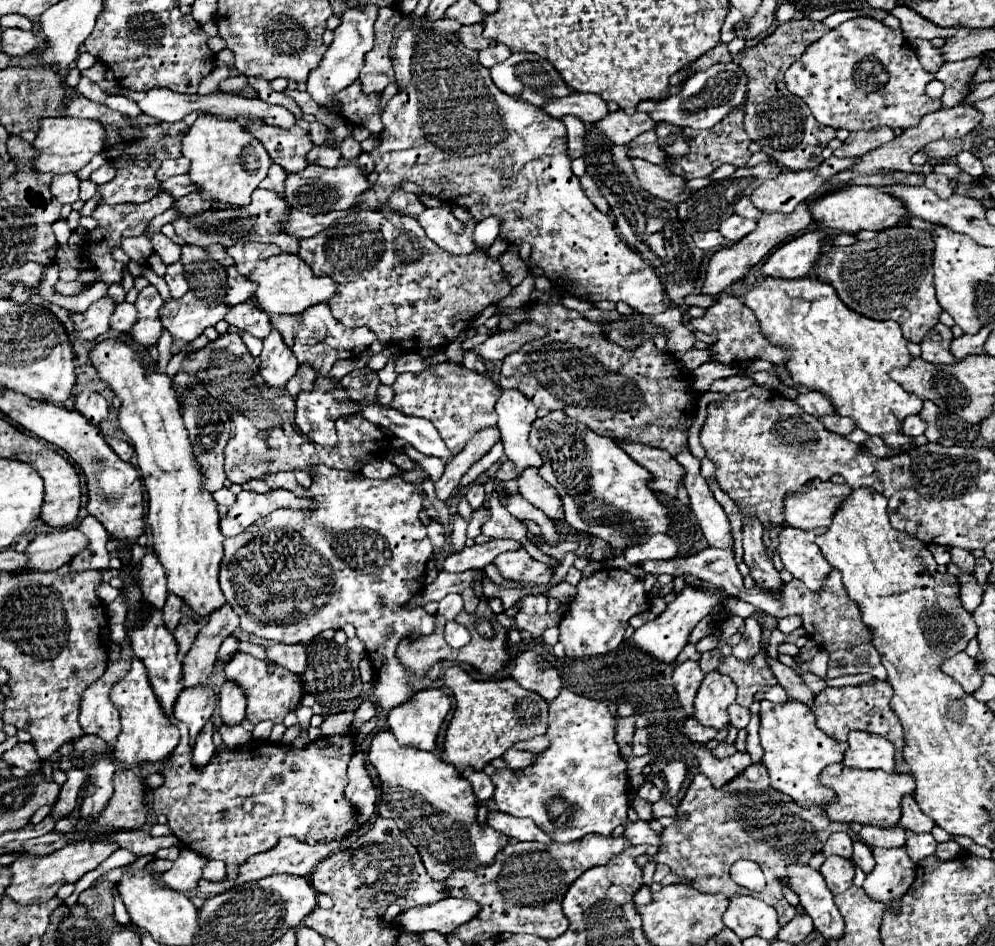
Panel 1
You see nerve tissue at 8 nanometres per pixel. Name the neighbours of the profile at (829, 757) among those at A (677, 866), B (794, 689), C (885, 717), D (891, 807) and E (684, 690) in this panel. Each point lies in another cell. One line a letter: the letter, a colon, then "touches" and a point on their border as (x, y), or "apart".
A: touches (785, 793)
B: touches (800, 701)
C: touches (822, 730)
D: touches (827, 785)
E: apart

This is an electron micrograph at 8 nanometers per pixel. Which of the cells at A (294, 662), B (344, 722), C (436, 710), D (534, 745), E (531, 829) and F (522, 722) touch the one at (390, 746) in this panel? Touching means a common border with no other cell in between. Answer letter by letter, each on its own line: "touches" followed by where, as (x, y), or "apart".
A: apart
B: apart
C: touches (409, 746)
D: apart
E: touches (498, 830)
F: touches (448, 762)

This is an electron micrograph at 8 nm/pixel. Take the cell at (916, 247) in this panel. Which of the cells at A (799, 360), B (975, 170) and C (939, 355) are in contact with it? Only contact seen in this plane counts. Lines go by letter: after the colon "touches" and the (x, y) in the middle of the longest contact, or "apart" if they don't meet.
A: touches (858, 312)
B: apart
C: touches (927, 333)

